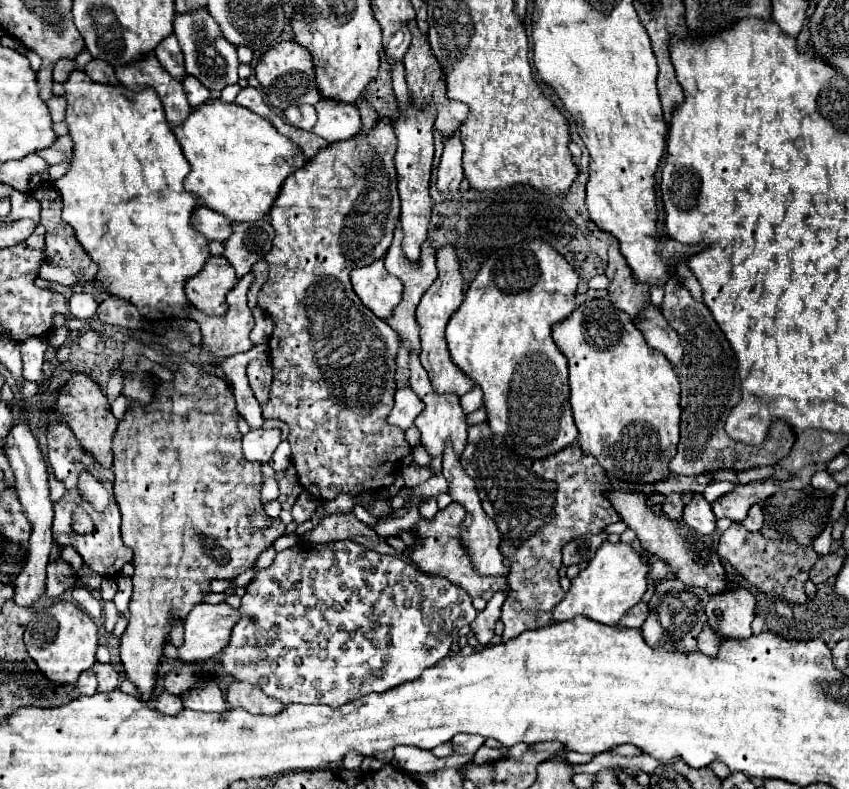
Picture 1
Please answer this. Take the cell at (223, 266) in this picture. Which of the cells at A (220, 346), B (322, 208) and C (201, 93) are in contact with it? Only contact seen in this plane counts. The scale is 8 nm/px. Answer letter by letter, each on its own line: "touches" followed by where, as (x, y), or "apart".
A: touches (225, 301)
B: apart
C: apart

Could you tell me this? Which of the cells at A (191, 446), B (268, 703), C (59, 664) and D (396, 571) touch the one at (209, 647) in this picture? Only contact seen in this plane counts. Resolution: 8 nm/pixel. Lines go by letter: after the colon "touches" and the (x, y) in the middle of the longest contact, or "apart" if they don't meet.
A: touches (192, 608)
B: apart
C: apart
D: touches (231, 632)

